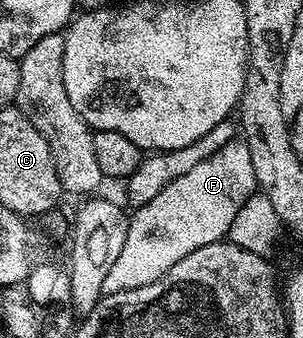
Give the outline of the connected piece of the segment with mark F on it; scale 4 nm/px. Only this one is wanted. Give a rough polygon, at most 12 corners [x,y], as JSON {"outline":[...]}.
{"outline":[[232,139],[129,218],[105,292],[221,242],[257,189]]}

